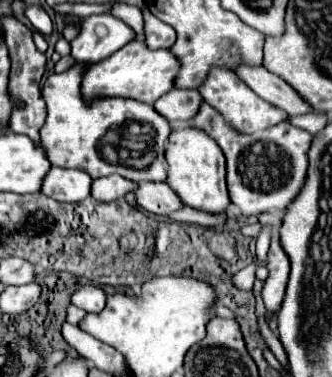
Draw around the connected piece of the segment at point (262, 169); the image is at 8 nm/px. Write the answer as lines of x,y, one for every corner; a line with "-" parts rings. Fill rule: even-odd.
207,103
201,105
201,111
195,119
191,119
191,125
207,131
207,135
211,135
223,149
227,159
229,199
245,217
259,217
271,209
285,213
289,203
293,203
301,193
309,167
307,151
313,139
311,133
293,127
289,121
283,121
259,133
239,135
231,127
227,129
223,117
219,117
219,113
215,113
215,109
211,109

